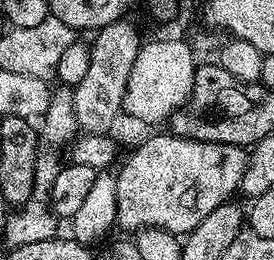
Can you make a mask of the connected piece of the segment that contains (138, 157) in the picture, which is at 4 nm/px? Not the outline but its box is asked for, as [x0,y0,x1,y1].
[115,134,248,234]

